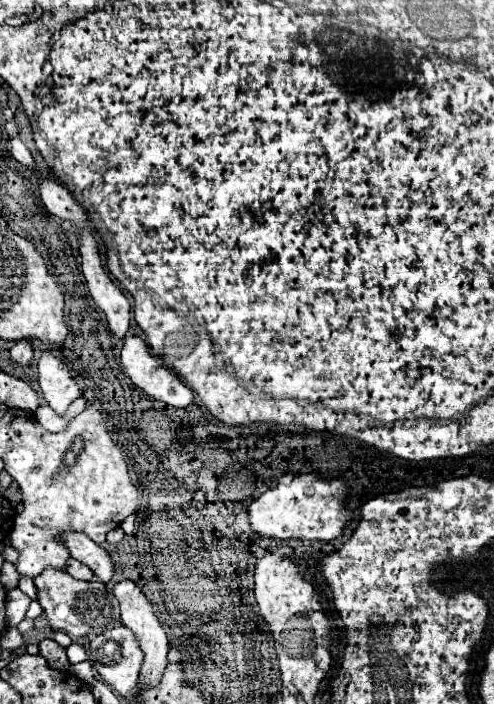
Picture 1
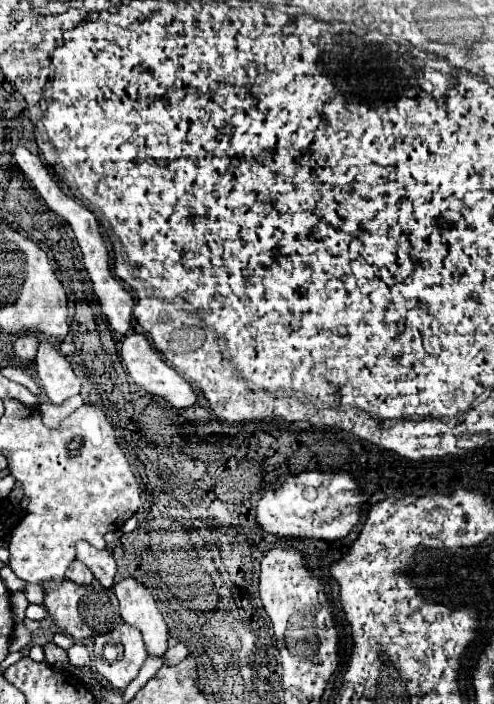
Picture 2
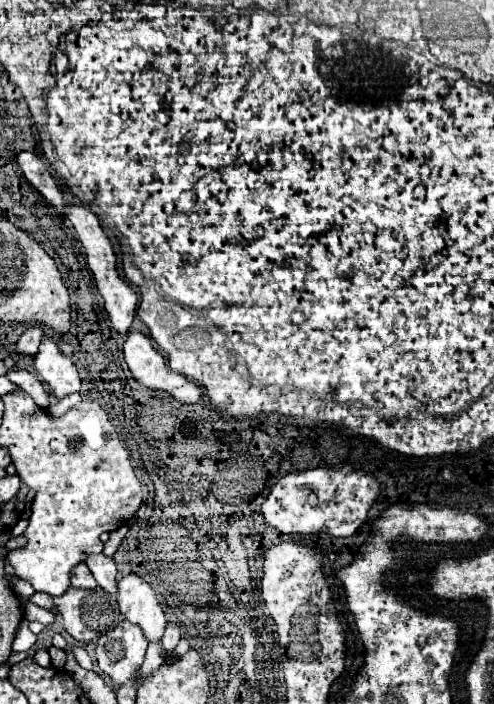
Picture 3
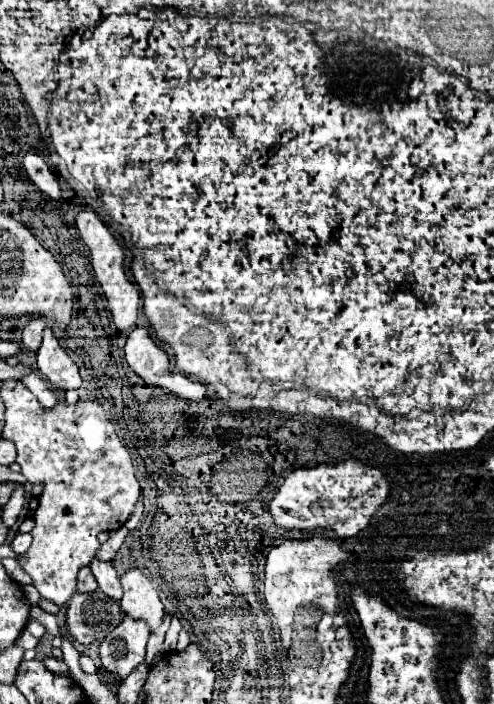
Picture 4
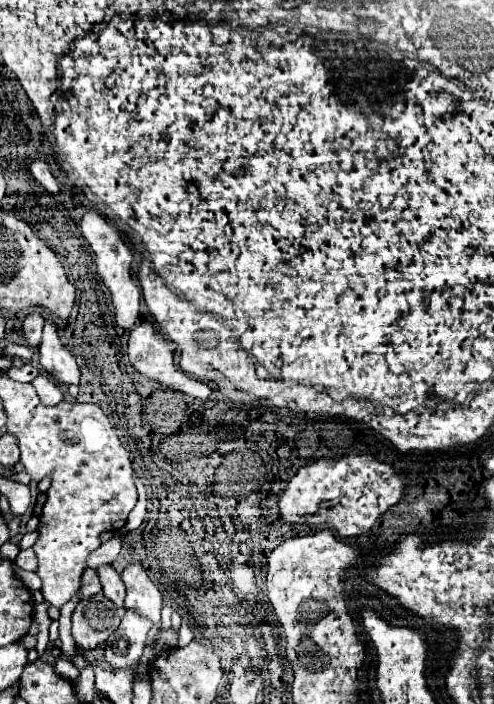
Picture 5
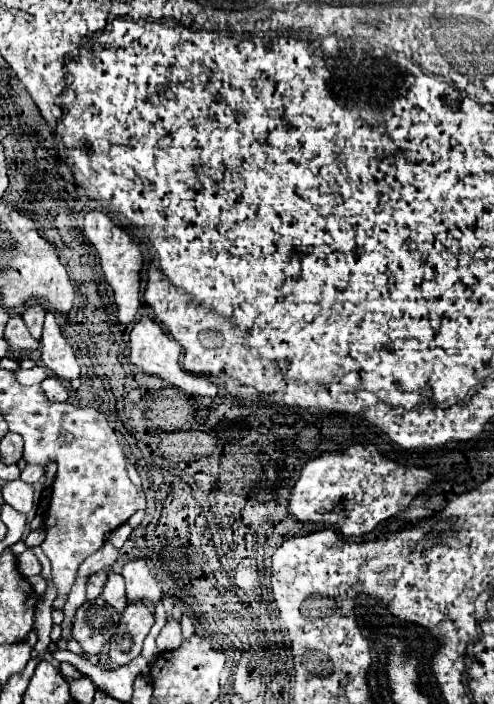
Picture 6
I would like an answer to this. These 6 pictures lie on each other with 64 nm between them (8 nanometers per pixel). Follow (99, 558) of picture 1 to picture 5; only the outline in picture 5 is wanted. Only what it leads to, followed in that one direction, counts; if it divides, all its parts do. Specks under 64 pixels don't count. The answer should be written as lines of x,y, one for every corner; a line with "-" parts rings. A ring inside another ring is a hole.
110,564
98,566
96,572
100,576
100,584
102,584
104,596
110,598
116,606
122,606
122,602
124,602
124,584
120,580
120,574

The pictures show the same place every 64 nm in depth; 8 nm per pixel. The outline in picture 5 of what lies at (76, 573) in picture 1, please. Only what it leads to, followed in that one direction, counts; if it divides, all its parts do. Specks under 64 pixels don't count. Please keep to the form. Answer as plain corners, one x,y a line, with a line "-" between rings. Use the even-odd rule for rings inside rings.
86,568
86,570
82,572
82,580
80,580
80,594
82,594
84,598
90,598
90,596
98,594
100,590
102,590
102,586
100,586
100,580
98,580
96,570

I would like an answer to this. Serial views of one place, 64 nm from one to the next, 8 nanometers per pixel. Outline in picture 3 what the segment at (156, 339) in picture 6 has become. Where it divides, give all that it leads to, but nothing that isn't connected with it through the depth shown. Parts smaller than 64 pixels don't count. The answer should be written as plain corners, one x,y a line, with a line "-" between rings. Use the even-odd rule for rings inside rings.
130,332
124,342
124,360
132,376
150,390
168,392
180,402
180,374
170,370
164,356
152,346
152,340
142,332

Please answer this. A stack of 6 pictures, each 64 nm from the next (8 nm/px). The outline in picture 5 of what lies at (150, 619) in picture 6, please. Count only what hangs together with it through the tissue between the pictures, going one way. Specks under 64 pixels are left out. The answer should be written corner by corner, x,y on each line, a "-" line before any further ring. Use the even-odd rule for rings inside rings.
126,610
116,632
106,640
104,660
114,668
134,668
146,648
146,638
152,628
152,622
136,612

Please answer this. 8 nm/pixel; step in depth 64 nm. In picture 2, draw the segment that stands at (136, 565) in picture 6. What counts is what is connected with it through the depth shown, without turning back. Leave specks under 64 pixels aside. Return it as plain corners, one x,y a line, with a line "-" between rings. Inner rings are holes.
124,578
114,586
122,620
140,630
148,656
162,658
168,650
168,628
156,608
152,594
134,578

